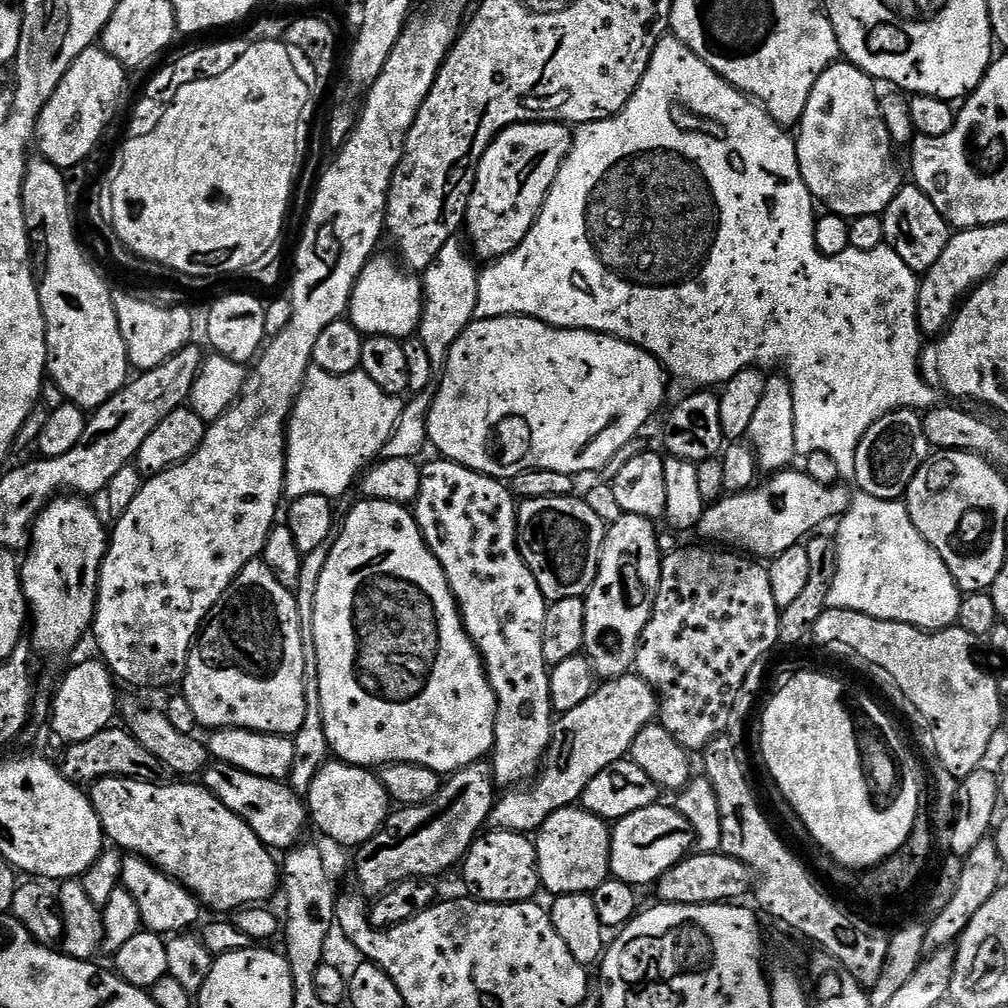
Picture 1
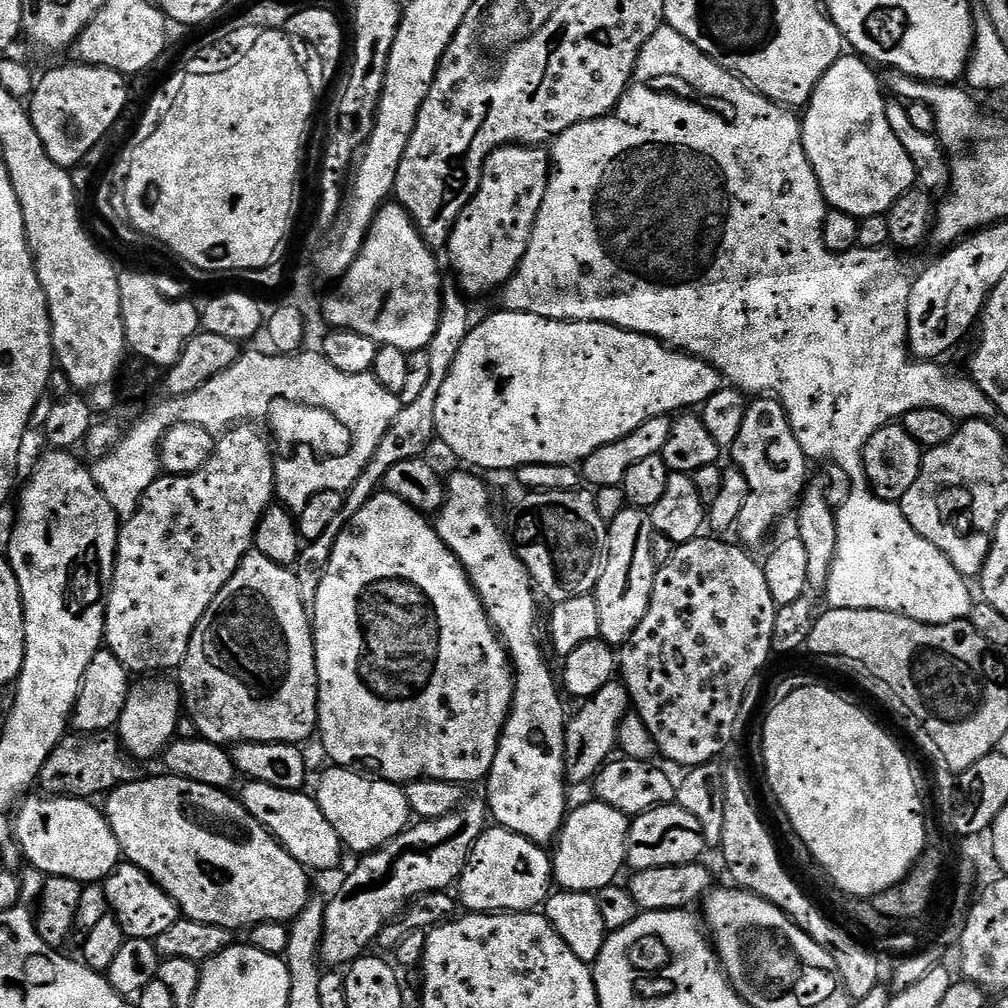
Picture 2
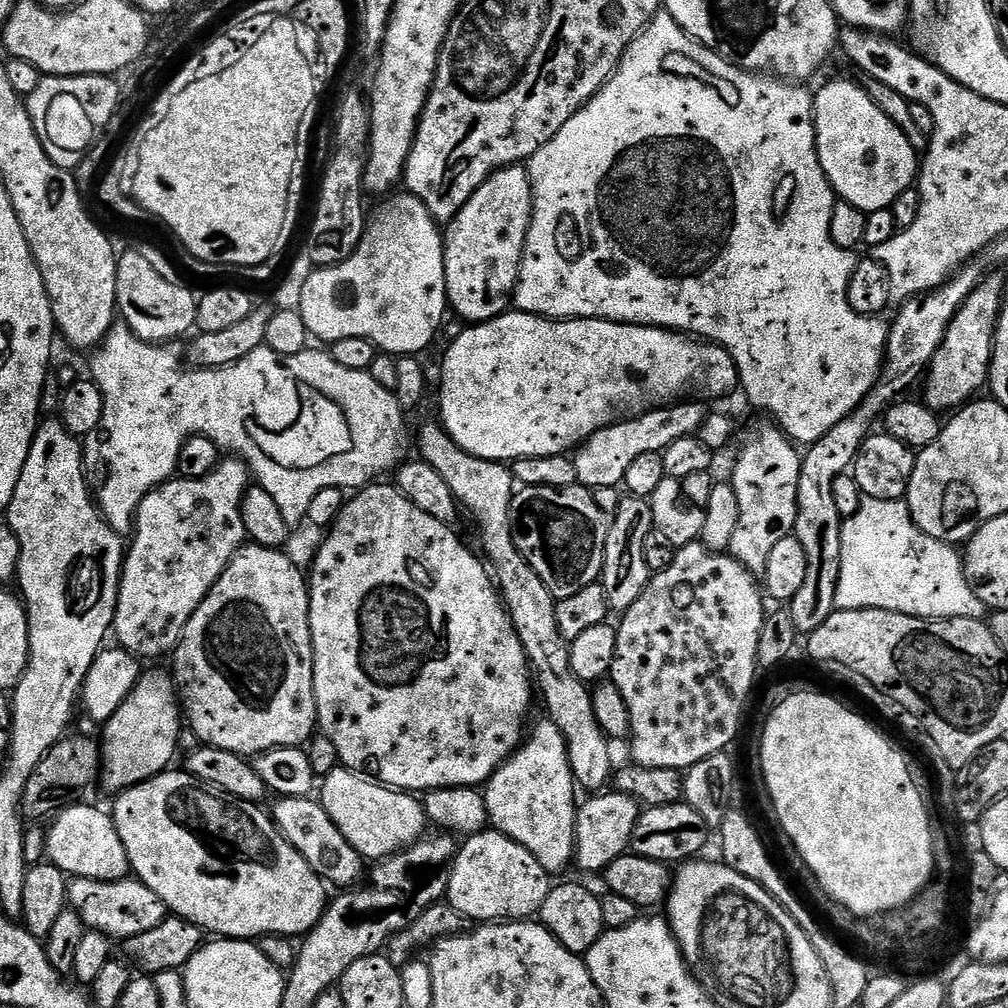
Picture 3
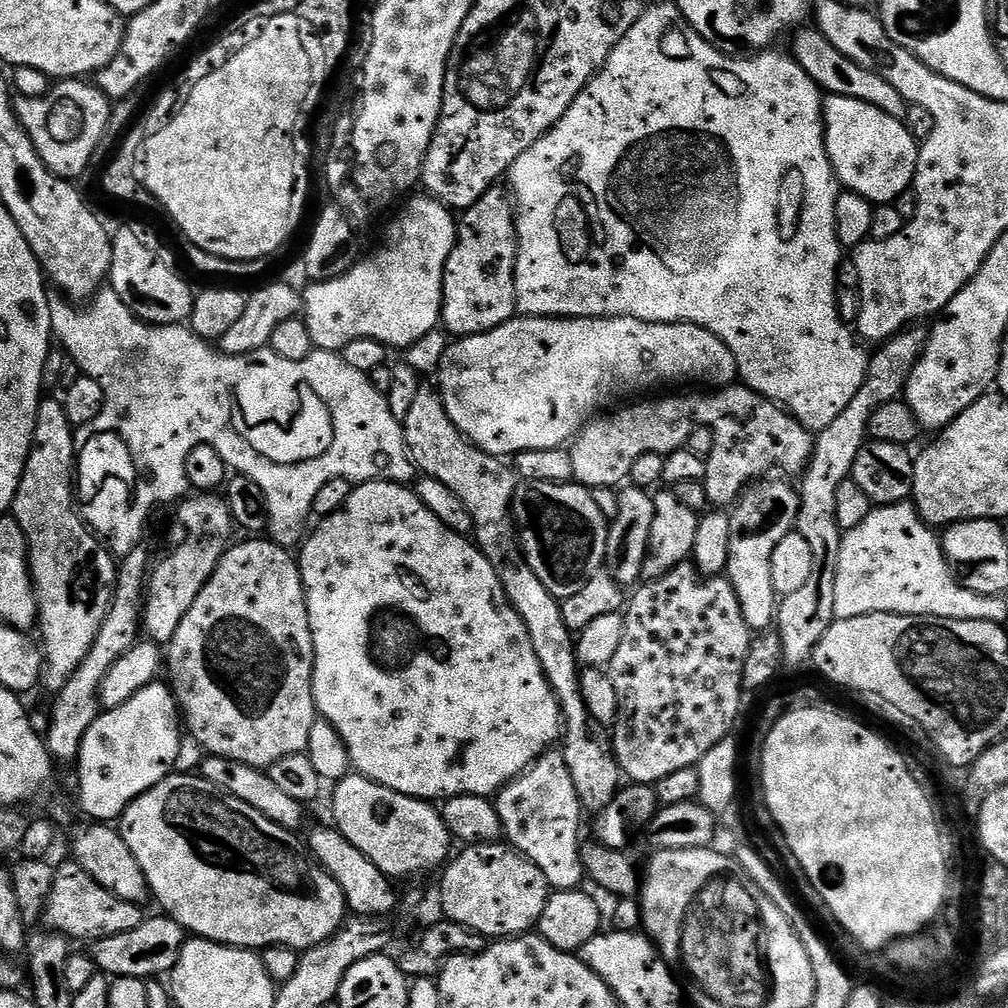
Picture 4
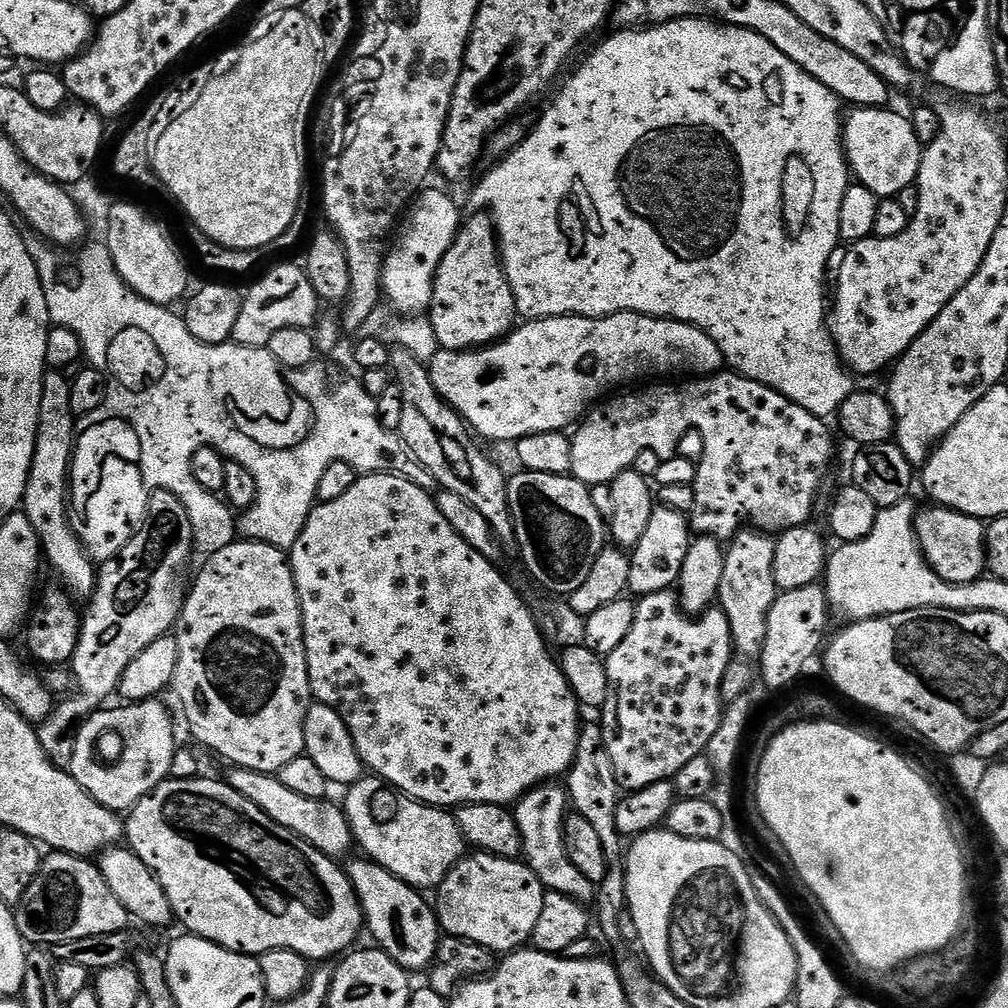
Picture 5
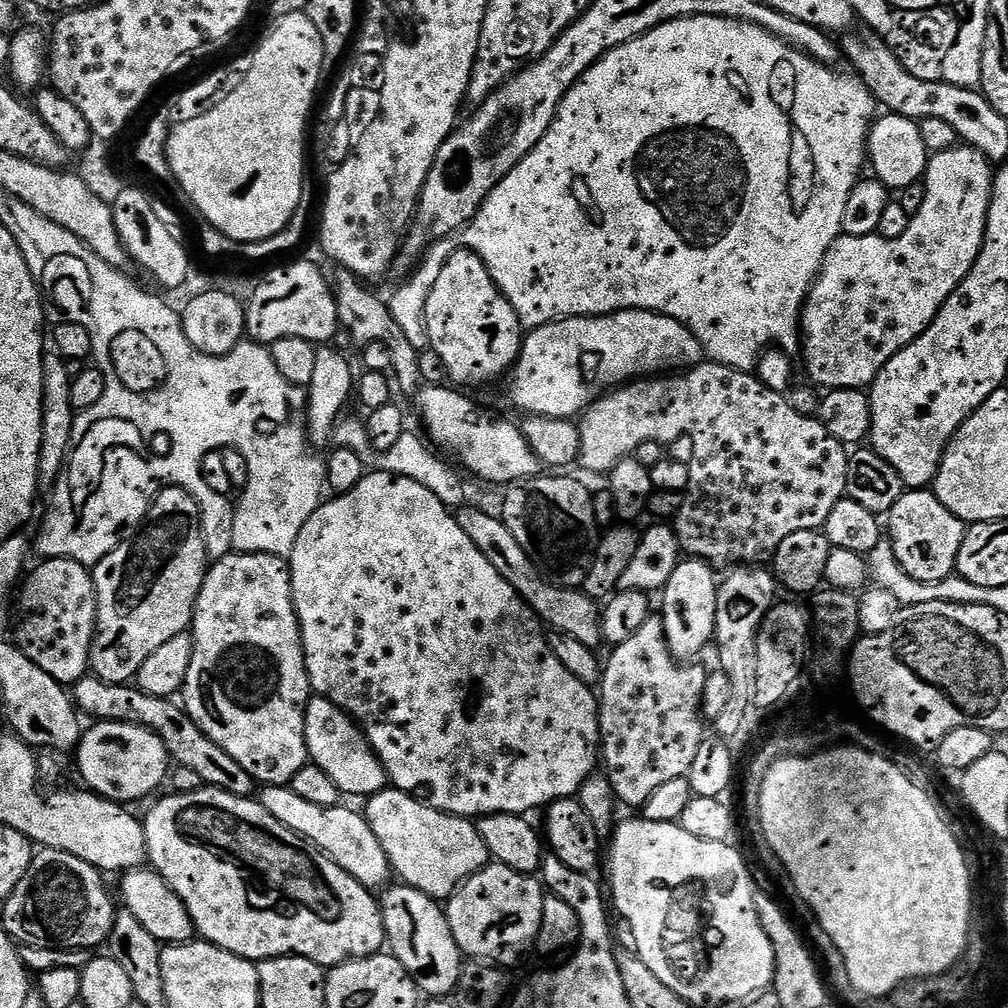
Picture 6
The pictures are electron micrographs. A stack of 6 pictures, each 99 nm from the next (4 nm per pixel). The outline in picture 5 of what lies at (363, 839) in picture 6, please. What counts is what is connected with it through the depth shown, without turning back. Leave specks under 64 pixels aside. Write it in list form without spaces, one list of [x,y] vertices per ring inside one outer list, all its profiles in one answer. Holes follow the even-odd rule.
[[[235,766],[227,770],[229,772],[228,776],[226,775],[226,783],[234,790],[238,790],[238,794],[246,798],[246,802],[254,802],[254,806],[258,806],[258,810],[262,810],[271,820],[278,822],[278,826],[286,826],[286,830],[314,846],[324,856],[347,857],[349,855],[347,852],[354,848],[352,831],[344,816],[344,809],[339,803],[331,804],[331,799],[328,798],[322,800],[305,798],[295,790],[282,786],[279,775],[276,774],[255,772],[249,768]]]

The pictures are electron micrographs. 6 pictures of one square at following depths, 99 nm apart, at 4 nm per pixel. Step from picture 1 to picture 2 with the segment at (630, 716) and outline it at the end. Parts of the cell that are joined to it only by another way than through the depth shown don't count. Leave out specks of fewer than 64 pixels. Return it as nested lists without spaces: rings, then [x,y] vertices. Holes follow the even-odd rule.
[[[613,682],[602,686],[602,690],[598,690],[598,694],[583,701],[579,707],[576,717],[573,720],[571,717],[564,729],[566,734],[564,775],[571,783],[573,780],[576,784],[584,784],[587,780],[589,783],[596,773],[604,767],[609,757],[617,751],[616,731],[620,725],[620,719],[630,708],[628,691],[625,690],[623,683]]]

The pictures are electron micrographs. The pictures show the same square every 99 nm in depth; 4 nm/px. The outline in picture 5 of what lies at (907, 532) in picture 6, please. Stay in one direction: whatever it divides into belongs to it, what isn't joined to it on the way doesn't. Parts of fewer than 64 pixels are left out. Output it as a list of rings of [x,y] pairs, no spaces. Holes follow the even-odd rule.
[[[939,506],[921,507],[916,513],[916,540],[928,565],[948,584],[967,586],[986,572],[986,524],[976,516]]]

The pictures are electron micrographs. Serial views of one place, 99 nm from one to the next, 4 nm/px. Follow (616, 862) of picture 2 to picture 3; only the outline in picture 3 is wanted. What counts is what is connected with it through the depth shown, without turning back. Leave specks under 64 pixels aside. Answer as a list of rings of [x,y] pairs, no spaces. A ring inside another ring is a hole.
[[[615,790],[608,791],[603,794],[589,795],[587,797],[589,800],[585,804],[583,801],[576,809],[574,864],[584,872],[603,873],[604,868],[614,862],[614,858],[625,855],[629,851],[634,826],[642,811],[641,805],[637,804],[634,798]]]

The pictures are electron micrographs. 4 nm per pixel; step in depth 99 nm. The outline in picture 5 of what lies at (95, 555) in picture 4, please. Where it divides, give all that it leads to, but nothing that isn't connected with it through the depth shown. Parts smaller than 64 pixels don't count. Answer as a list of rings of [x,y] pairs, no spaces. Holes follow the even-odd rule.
[[[60,370],[45,371],[42,406],[38,406],[38,434],[26,482],[22,511],[40,539],[43,559],[60,575],[59,583],[73,598],[91,597],[96,590],[97,565],[76,539],[70,519],[70,469],[78,417],[70,410],[70,386]]]

